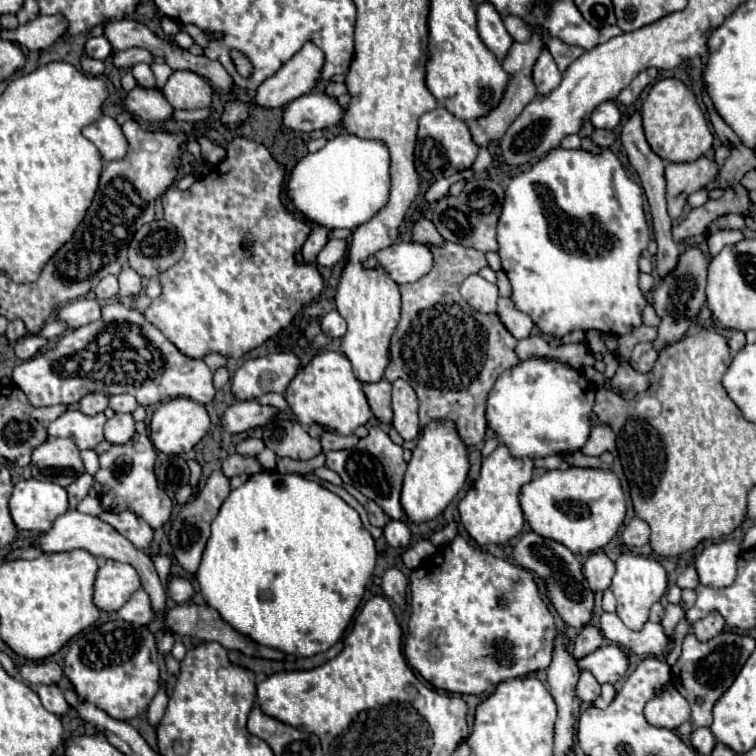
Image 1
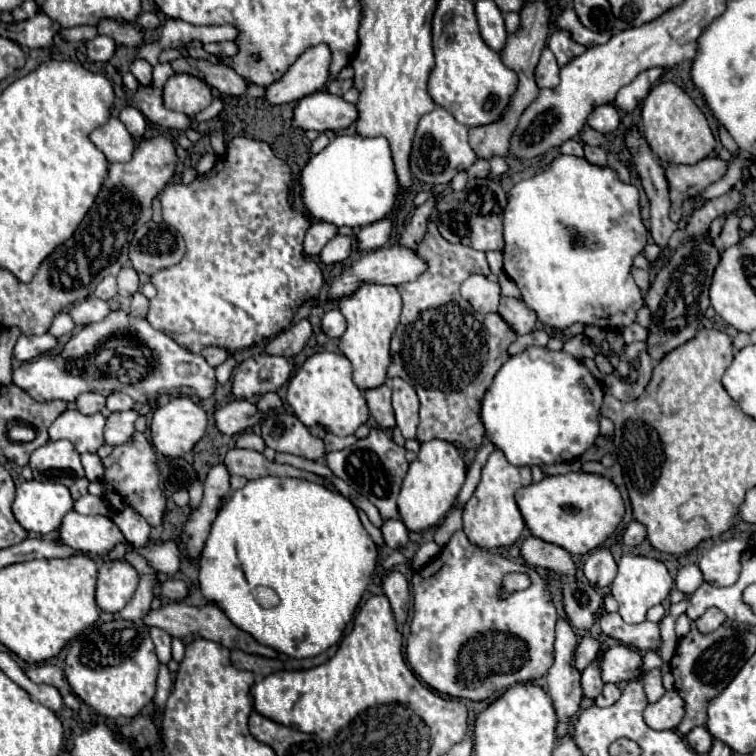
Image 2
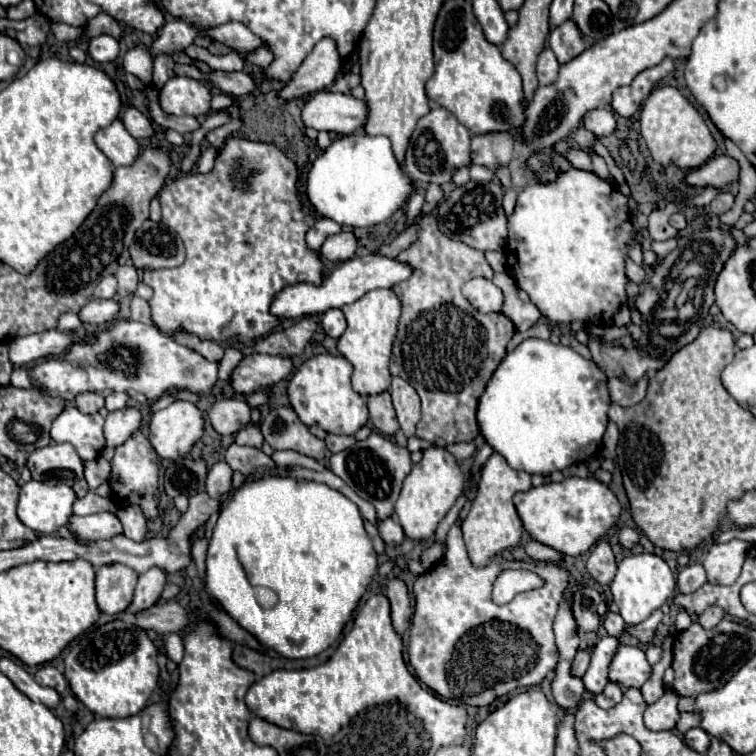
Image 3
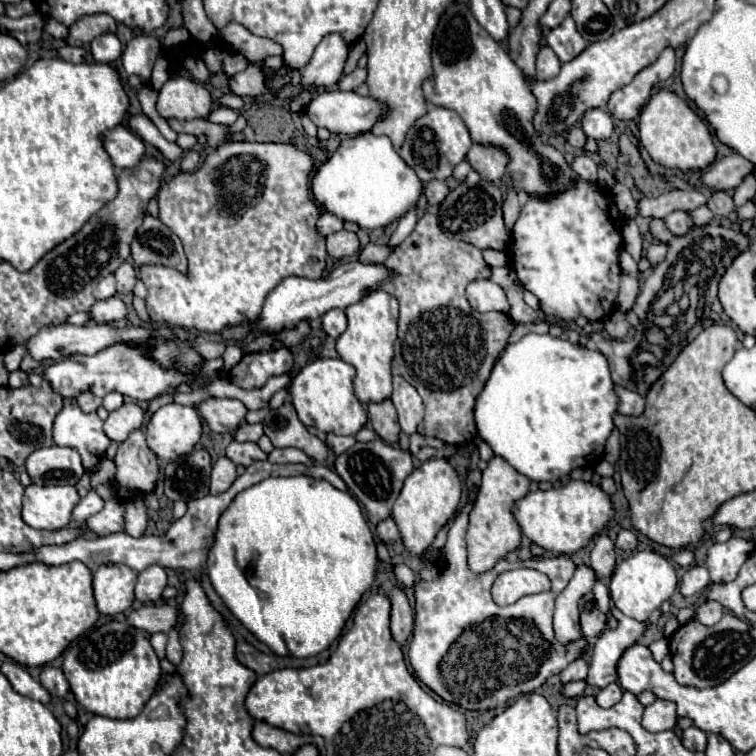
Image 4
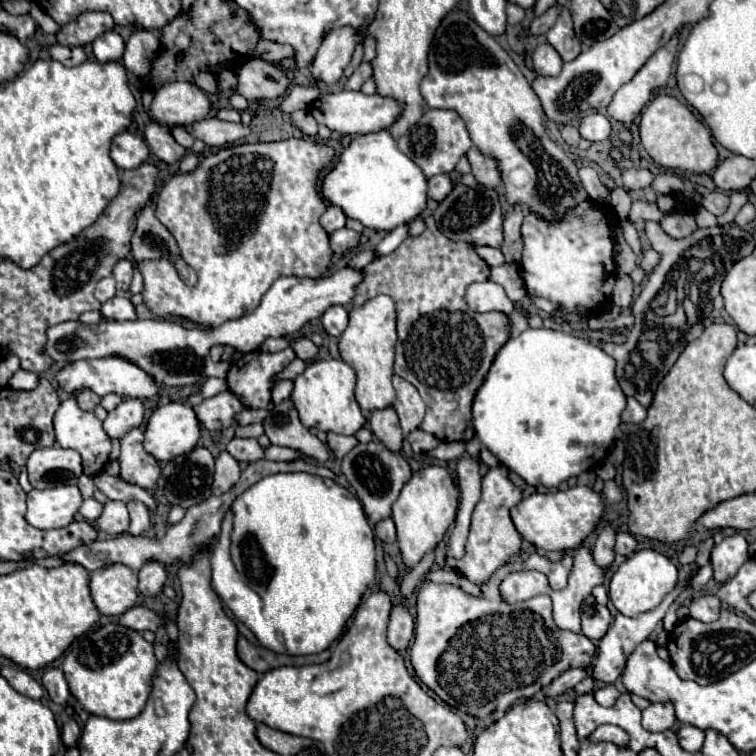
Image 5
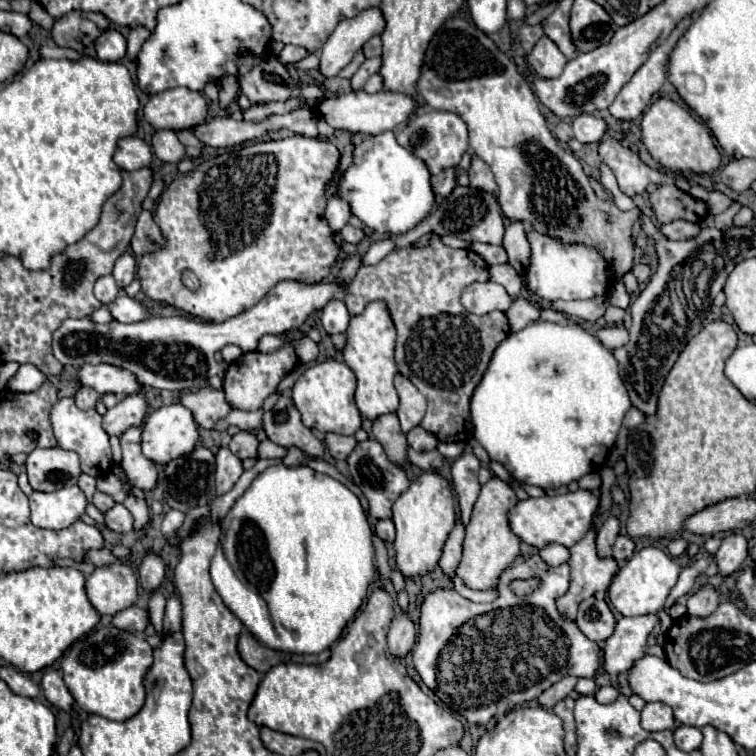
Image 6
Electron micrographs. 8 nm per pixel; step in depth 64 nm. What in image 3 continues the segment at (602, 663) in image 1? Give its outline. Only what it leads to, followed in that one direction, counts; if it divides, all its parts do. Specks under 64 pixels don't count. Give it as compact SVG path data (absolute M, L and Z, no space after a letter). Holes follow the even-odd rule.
M618 646L616 656L610 662L608 668L608 680L618 682L626 688L636 686L640 688L652 672L652 666L648 664L644 650L638 646Z

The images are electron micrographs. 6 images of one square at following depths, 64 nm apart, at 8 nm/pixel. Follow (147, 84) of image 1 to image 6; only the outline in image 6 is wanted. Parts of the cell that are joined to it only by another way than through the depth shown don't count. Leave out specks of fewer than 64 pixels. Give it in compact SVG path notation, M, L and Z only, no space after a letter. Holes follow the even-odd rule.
M138 26L138 28L132 28L132 30L130 30L126 56L128 56L132 62L136 62L136 52L140 52L140 48L142 48L144 40L148 40L148 36L150 36L150 30L146 30L144 26Z

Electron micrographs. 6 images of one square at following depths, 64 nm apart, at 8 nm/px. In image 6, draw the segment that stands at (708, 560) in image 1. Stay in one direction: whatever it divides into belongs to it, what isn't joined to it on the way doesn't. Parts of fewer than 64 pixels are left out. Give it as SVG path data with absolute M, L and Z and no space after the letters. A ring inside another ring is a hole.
M742 534L726 536L714 554L714 562L718 564L720 576L730 576L738 572L746 558L748 558L748 542Z

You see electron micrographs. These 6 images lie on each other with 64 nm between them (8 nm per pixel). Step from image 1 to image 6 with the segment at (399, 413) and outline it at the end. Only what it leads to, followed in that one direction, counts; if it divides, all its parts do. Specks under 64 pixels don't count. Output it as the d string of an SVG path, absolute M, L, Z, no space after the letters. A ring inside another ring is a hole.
M398 374L394 378L394 386L396 386L396 392L400 396L400 406L398 406L396 414L400 418L402 432L408 434L412 428L416 428L422 422L422 418L426 414L426 400L418 392L418 388L402 374Z

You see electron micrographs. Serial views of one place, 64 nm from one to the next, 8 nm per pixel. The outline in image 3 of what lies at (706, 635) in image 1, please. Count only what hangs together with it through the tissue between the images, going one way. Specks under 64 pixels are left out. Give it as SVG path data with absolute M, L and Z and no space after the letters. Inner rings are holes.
M710 606L698 616L698 624L702 628L714 628L722 618L724 618L724 610L718 608L718 606Z

